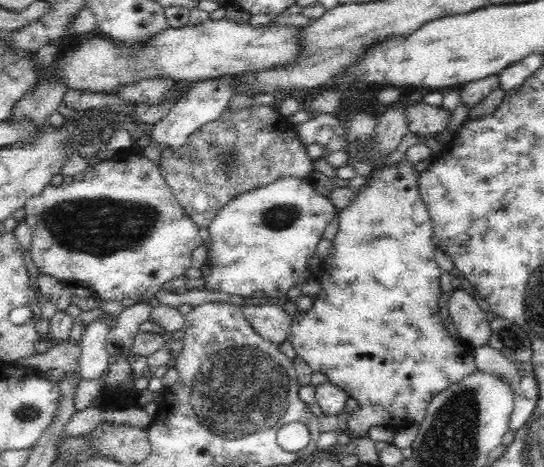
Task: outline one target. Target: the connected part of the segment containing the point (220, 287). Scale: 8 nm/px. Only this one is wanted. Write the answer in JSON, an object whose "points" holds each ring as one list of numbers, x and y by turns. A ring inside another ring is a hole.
{"points":[[282,177,274,183,238,195,238,198,229,202,209,225,210,246,206,261,200,268,202,289,214,293,222,291,243,298,265,297,270,300,286,294,297,284,300,273,307,271,318,242,323,238,326,225,337,218,337,215,338,209,330,199,315,190,310,178]]}

